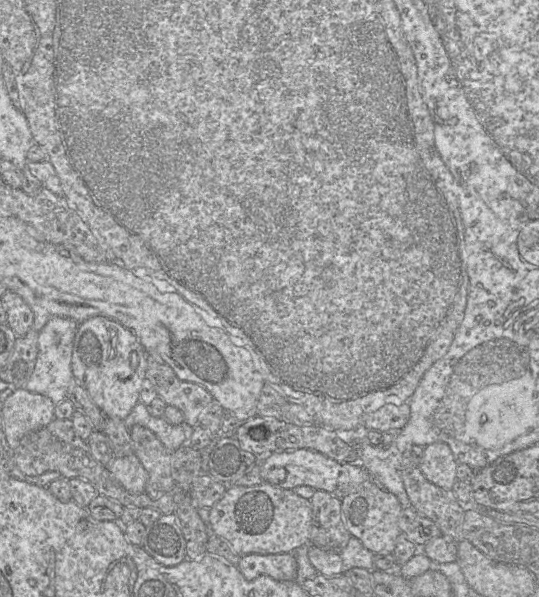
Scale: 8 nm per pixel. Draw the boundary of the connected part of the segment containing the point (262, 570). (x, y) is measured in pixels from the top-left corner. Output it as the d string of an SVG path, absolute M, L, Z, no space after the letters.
M293 553L247 554L241 556L237 568L248 581L260 576L278 581L295 581L297 577L297 562Z

